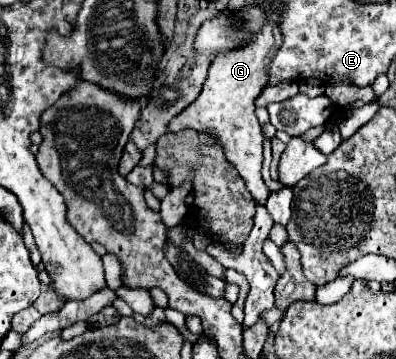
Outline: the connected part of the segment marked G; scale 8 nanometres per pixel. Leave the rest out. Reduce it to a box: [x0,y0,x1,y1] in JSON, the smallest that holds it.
[169,17,283,205]

